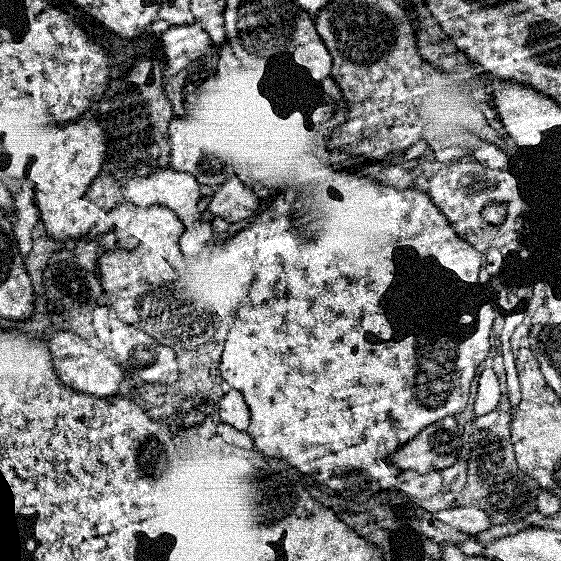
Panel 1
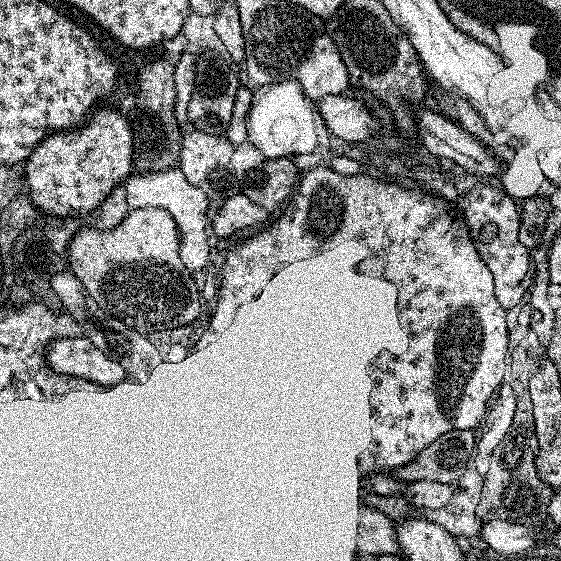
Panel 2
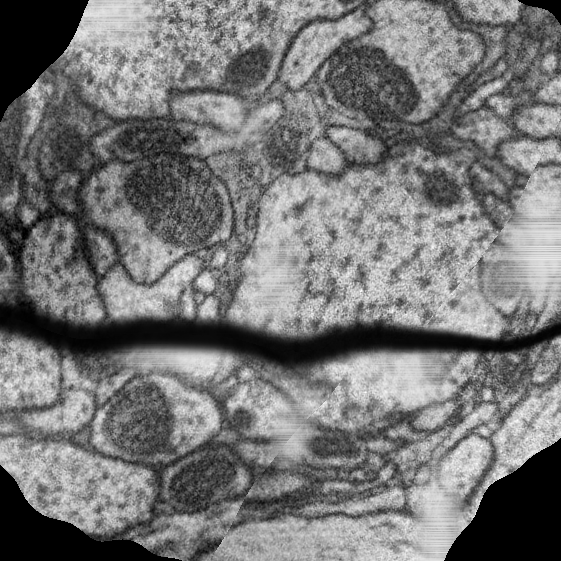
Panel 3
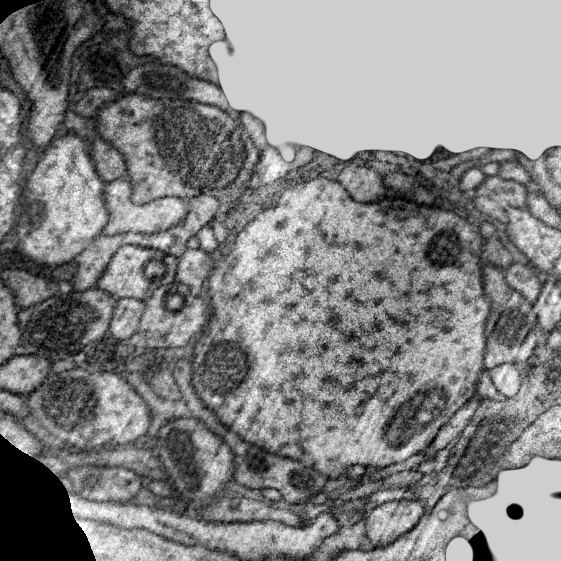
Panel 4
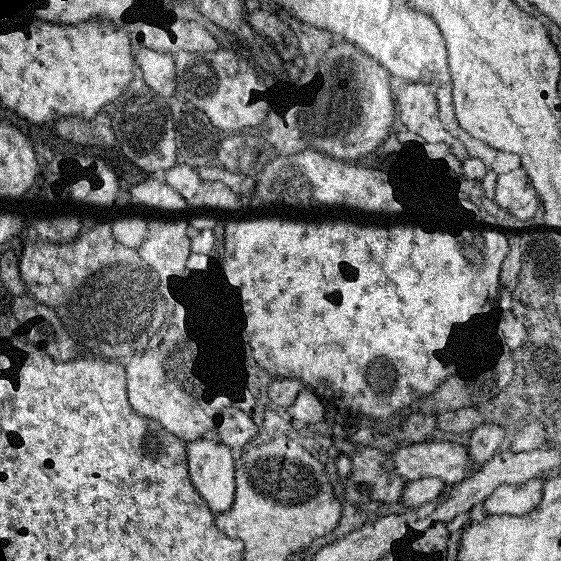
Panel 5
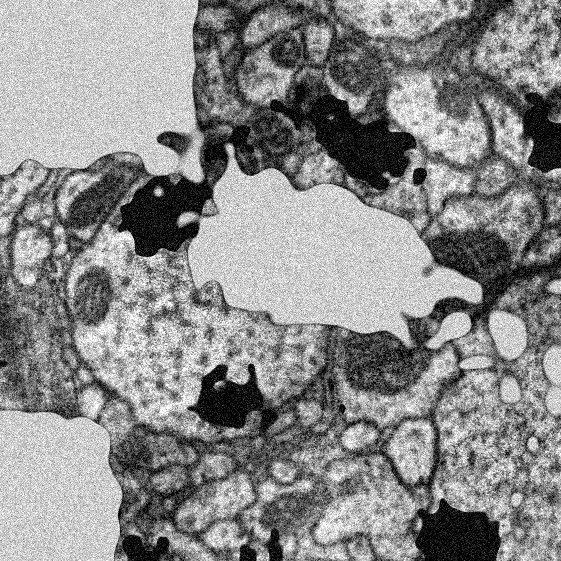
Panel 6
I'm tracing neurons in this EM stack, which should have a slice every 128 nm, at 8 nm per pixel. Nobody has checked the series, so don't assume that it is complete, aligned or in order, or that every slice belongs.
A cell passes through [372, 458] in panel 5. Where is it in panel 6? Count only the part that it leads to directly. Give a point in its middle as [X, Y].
[278, 509]

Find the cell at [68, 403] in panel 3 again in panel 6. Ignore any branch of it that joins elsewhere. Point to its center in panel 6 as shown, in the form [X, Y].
[318, 36]

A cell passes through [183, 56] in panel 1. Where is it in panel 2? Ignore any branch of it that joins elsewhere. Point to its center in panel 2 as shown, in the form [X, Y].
[185, 73]

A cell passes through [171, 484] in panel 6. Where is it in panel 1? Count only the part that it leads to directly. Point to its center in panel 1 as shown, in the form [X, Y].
[420, 486]

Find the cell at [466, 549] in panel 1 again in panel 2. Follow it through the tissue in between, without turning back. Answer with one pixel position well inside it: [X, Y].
[509, 539]

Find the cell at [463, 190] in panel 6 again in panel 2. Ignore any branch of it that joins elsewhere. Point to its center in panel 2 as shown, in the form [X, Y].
[188, 206]

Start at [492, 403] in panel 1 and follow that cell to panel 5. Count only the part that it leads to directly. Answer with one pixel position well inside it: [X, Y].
[486, 440]

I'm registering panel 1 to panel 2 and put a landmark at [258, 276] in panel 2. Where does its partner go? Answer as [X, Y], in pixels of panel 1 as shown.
[241, 263]

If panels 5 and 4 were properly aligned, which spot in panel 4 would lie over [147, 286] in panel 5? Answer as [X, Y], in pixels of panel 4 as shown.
[196, 173]

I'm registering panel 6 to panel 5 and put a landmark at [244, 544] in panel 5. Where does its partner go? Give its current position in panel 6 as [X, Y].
[399, 531]

